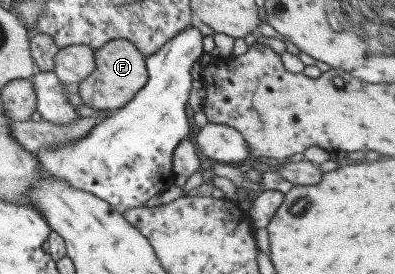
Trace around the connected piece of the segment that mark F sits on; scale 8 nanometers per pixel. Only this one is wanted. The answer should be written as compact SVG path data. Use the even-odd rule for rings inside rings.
M114 39L94 49L93 72L76 84L75 89L84 106L96 111L111 111L124 107L146 82L145 57L130 40Z

